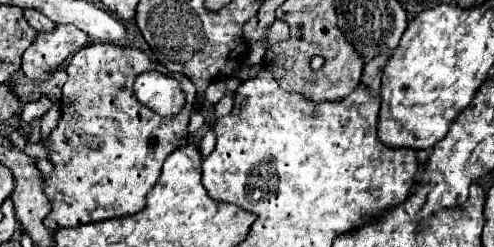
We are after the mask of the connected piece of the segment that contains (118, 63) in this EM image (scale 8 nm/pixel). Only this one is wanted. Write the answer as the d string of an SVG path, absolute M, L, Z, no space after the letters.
M114 43L88 45L68 61L68 81L62 87L62 117L58 127L48 137L48 159L54 165L54 171L44 175L44 193L52 203L52 211L44 219L48 229L56 231L62 227L78 227L142 211L146 207L146 193L154 187L162 173L164 159L188 143L188 121L196 99L194 83L182 73L174 73L176 81L182 85L188 105L176 117L162 117L148 111L148 107L144 107L134 95L134 79L146 69L156 69L170 75L164 65L150 61L150 57L140 49L118 47Z

